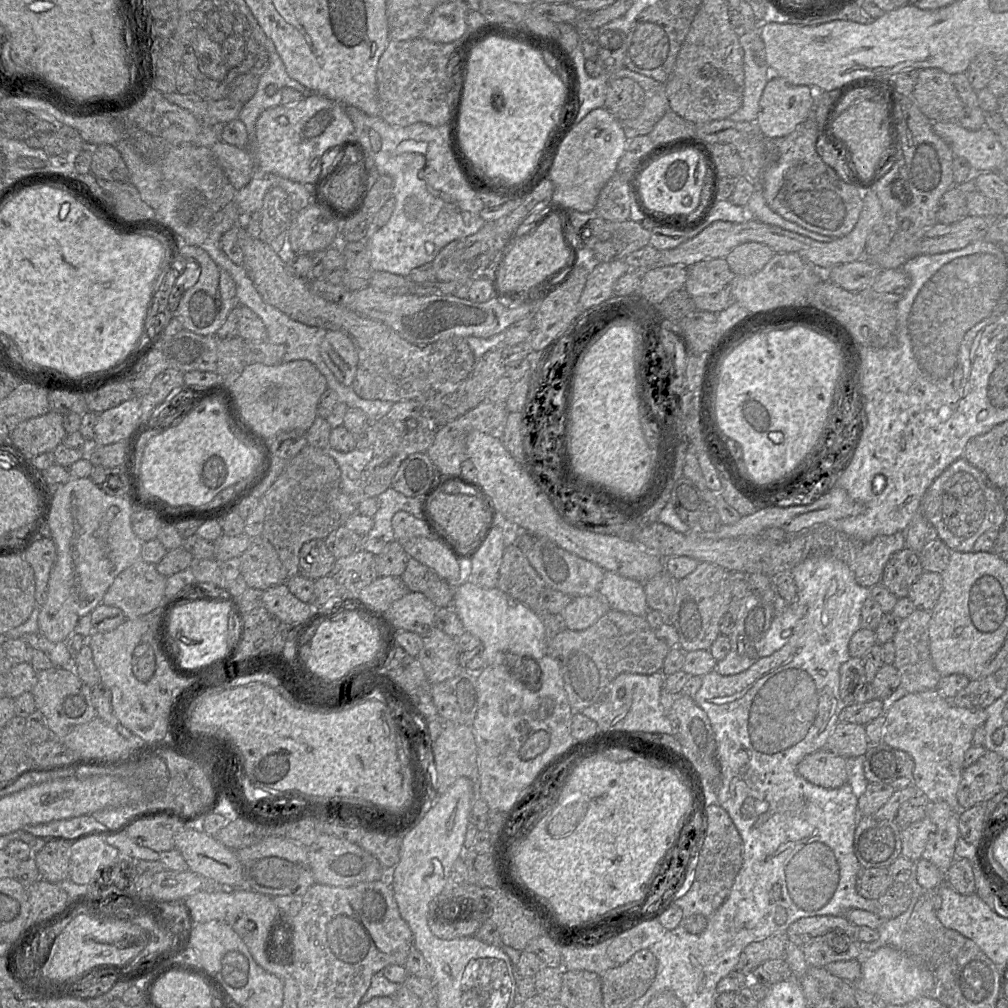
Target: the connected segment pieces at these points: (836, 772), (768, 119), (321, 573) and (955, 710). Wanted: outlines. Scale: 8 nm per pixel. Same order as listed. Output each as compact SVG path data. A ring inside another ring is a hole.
M827 749L805 756L797 767L809 782L827 789L836 789L848 782L848 761Z
M771 75L760 98L756 117L756 122L764 136L766 138L780 138L787 136L792 133L799 124L811 117L812 110L815 106L815 91L816 90L810 86L793 85L777 75Z
M311 540L300 550L299 574L315 581L331 574L335 560L324 540Z
M936 689L909 693L897 700L885 714L882 742L907 753L914 762L912 785L926 799L945 802L961 811L957 791L963 771L966 751L972 746L977 727L987 719L985 710L969 710L951 705Z

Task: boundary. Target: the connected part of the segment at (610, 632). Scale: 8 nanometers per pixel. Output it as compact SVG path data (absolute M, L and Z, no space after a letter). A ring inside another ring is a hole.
M610 609L595 624L586 630L574 631L568 628L558 632L547 642L547 655L557 660L563 678L564 689L574 713L595 704L609 684L622 673L650 675L661 672L664 659L669 653L667 644L658 639L645 616L633 615Z

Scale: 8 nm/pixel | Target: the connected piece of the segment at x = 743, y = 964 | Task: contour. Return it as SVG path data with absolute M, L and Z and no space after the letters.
M776 934L766 939L750 943L740 954L736 970L750 974L763 962L771 959L785 960L785 947L788 938L785 934Z

